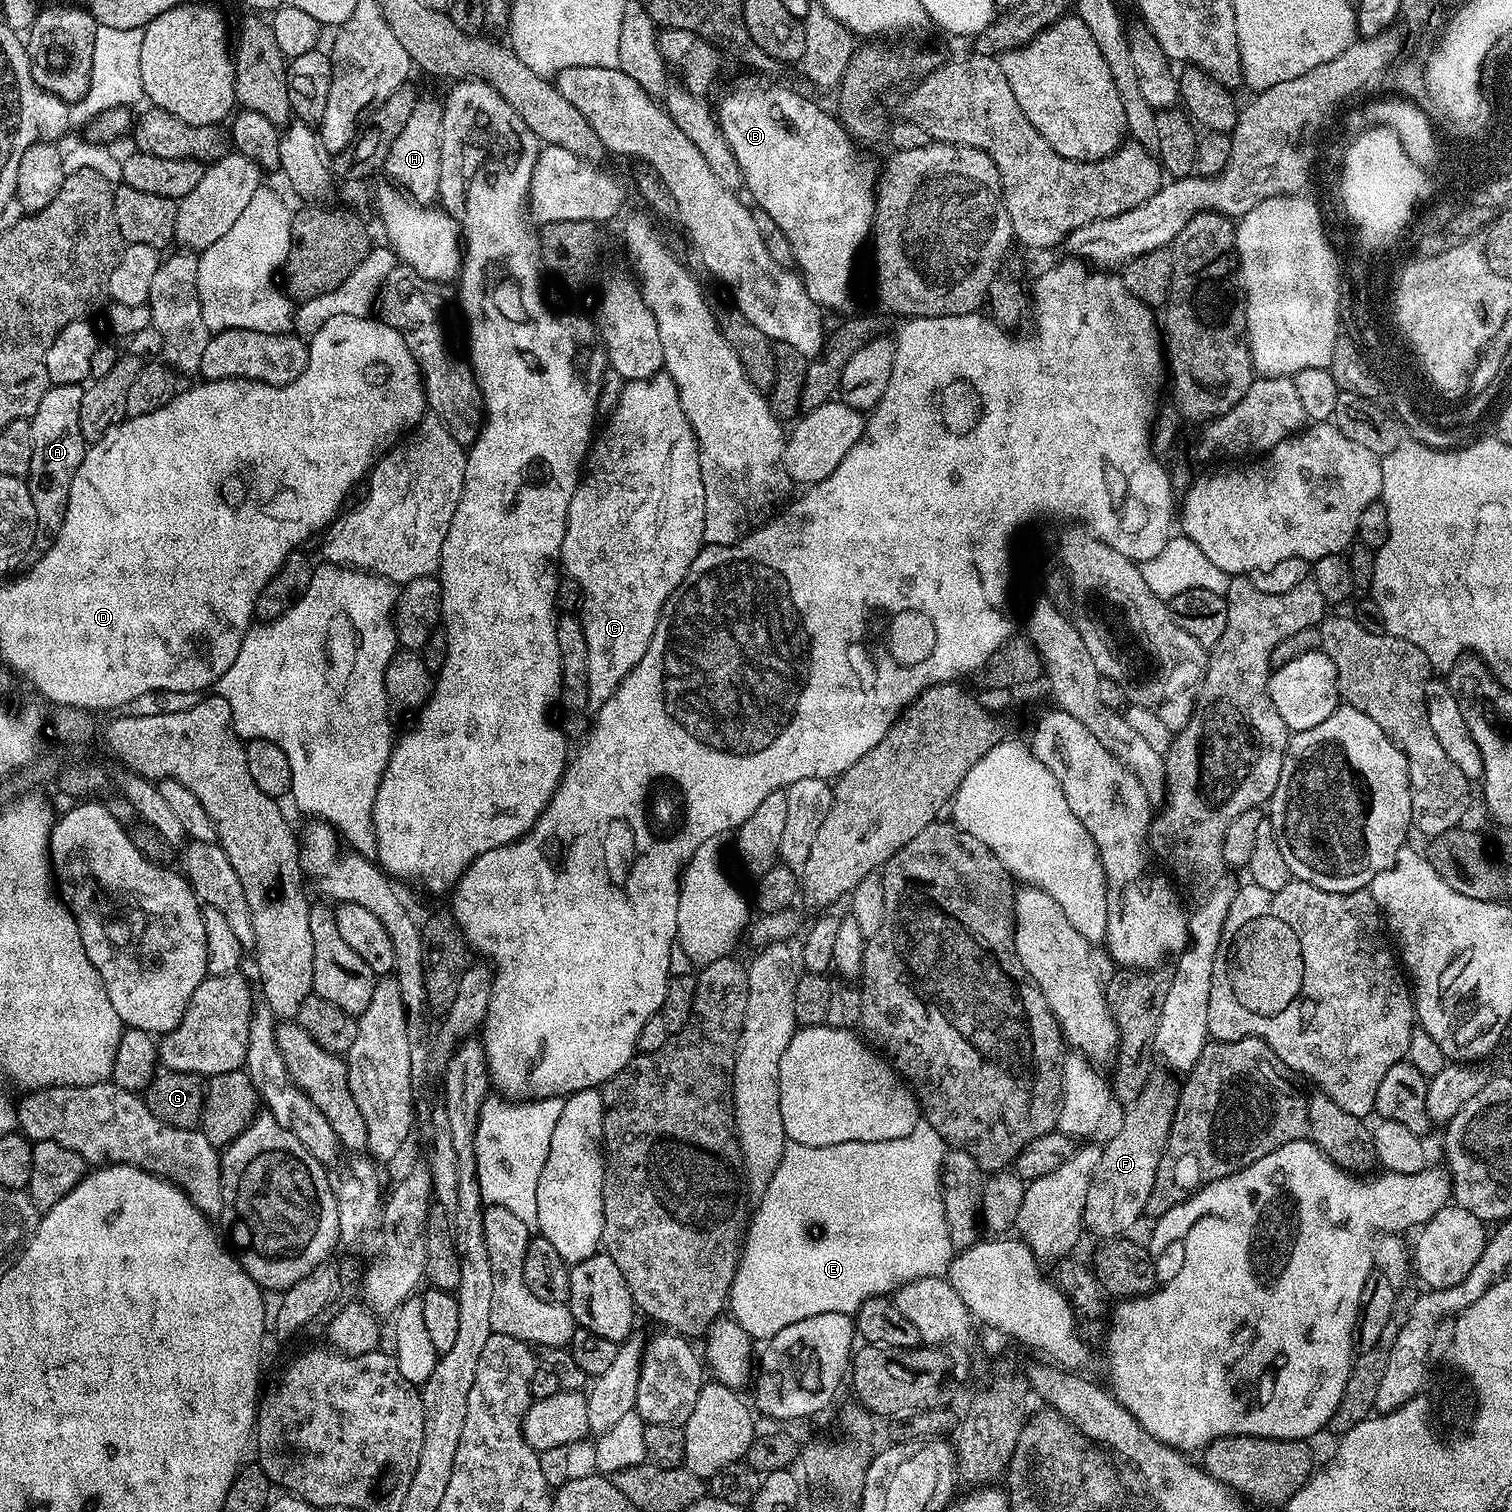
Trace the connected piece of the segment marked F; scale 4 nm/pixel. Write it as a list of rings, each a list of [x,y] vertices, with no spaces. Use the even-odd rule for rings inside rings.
[[[1153,1075],[1145,1084],[1142,1094],[1136,1103],[1127,1109],[1124,1121],[1120,1124],[1120,1132],[1109,1138],[1108,1144],[1102,1147],[1102,1158],[1098,1158],[1098,1170],[1094,1170],[1094,1178],[1086,1190],[1086,1206],[1084,1207],[1083,1227],[1088,1228],[1104,1242],[1113,1238],[1123,1237],[1140,1220],[1140,1215],[1145,1215],[1148,1199],[1154,1190],[1154,1178],[1158,1174],[1158,1162],[1168,1144],[1168,1135],[1172,1119],[1176,1117],[1176,1097],[1178,1095],[1177,1081],[1172,1081],[1171,1075]]]

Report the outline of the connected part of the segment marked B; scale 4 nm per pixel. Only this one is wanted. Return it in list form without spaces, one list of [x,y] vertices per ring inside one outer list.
[[[752,84],[749,88],[736,88],[721,98],[720,108],[718,104],[720,129],[734,158],[738,158],[738,166],[744,175],[743,187],[748,188],[749,194],[752,195],[751,203],[756,208],[766,210],[766,214],[770,214],[770,218],[774,218],[776,225],[784,231],[786,238],[790,238],[790,246],[794,246],[795,267],[804,281],[804,289],[808,291],[812,301],[824,310],[844,308],[852,300],[852,275],[856,272],[856,255],[859,254],[863,244],[865,247],[866,241],[872,235],[872,219],[876,213],[876,185],[878,183],[878,164],[876,168],[875,162],[870,157],[863,156],[856,150],[857,143],[848,135],[848,131],[844,129],[839,119],[831,111],[829,112],[823,112],[814,101],[807,100],[802,93],[795,92],[792,88],[763,88],[760,84]]]

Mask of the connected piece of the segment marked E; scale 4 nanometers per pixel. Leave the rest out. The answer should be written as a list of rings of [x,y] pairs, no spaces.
[[[922,1122],[906,1138],[894,1138],[886,1142],[838,1142],[834,1146],[802,1146],[791,1142],[785,1143],[782,1162],[778,1162],[778,1170],[774,1170],[774,1178],[770,1178],[770,1186],[766,1186],[766,1194],[755,1205],[754,1215],[746,1228],[746,1237],[742,1242],[740,1264],[734,1274],[732,1291],[728,1297],[727,1307],[731,1319],[740,1323],[742,1330],[756,1342],[767,1342],[778,1334],[778,1330],[786,1330],[790,1322],[802,1322],[802,1318],[810,1318],[814,1314],[830,1314],[831,1312],[856,1313],[866,1302],[875,1296],[888,1296],[895,1293],[903,1284],[918,1278],[931,1276],[947,1277],[948,1268],[952,1265],[954,1249],[950,1242],[950,1230],[946,1226],[946,1210],[940,1193],[940,1171],[944,1165],[946,1145],[944,1139],[927,1122]]]

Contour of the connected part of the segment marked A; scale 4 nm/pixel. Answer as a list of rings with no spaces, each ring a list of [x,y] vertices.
[[[52,384],[42,394],[38,410],[30,417],[32,425],[32,453],[30,470],[26,477],[30,498],[34,498],[36,526],[41,533],[55,534],[64,521],[64,505],[68,502],[70,482],[86,451],[86,441],[80,425],[80,407],[84,384]]]

